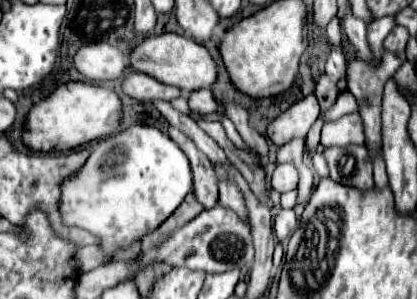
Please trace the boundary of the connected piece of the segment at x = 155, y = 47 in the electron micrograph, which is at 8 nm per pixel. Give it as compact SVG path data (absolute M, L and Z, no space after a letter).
M160 34L146 38L130 54L130 64L134 70L150 74L160 82L180 86L184 92L210 88L216 82L216 60L206 50L206 46L180 34Z

